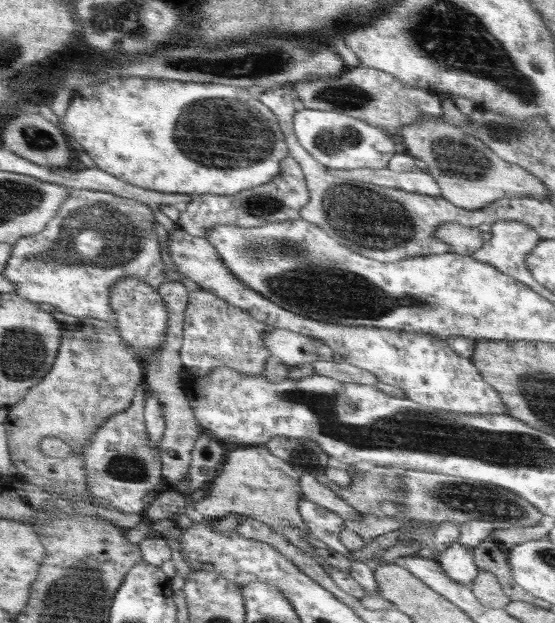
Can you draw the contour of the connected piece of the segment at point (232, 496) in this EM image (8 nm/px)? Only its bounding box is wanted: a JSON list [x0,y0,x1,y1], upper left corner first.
[194,445,366,599]

